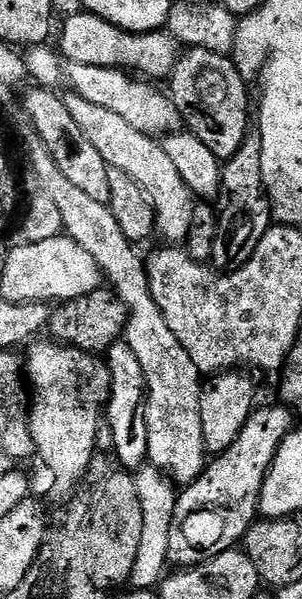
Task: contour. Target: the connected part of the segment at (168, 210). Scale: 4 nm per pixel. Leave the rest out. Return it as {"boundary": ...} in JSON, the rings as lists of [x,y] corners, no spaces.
{"boundary":[[[73,90],[65,93],[68,114],[80,130],[84,130],[88,142],[100,150],[100,158],[110,168],[119,168],[136,181],[146,193],[154,213],[154,227],[157,235],[162,235],[166,242],[182,242],[192,222],[192,212],[196,203],[190,187],[180,178],[180,170],[176,170],[172,158],[164,154],[161,143],[153,136],[145,136],[136,126],[130,126],[119,114],[114,114],[101,106],[77,95]]]}

